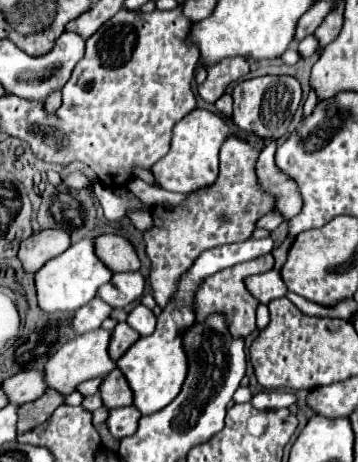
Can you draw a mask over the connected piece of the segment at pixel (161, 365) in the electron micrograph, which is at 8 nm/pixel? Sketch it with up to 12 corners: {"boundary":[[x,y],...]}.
{"boundary":[[272,239],[204,251],[118,361],[142,415],[184,383],[182,331],[196,321],[202,281],[272,251]]}

